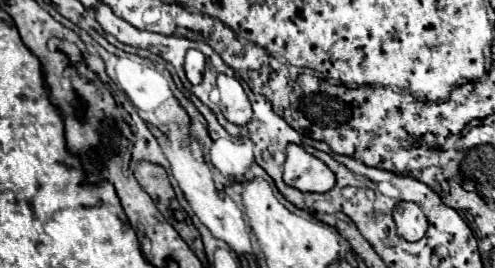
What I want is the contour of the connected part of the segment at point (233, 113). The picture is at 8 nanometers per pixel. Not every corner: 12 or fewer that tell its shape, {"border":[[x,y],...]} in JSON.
{"border":[[218,74],[220,110],[232,124],[244,126],[252,106],[236,78]]}

